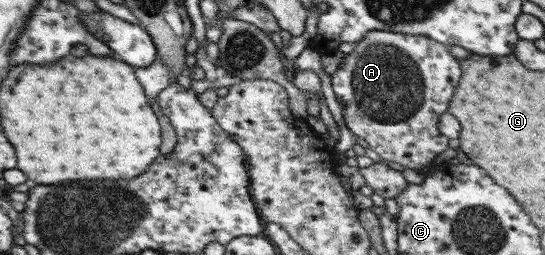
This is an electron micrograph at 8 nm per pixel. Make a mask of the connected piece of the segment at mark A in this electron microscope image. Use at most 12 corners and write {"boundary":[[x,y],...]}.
{"boundary":[[373,30],[330,75],[349,131],[420,170],[459,62]]}

